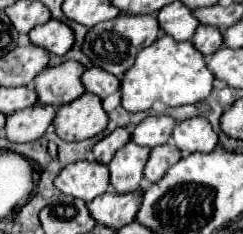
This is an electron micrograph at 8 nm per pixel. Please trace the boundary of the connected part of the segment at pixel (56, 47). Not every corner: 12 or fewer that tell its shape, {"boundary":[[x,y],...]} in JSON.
{"boundary":[[50,20],[30,32],[30,42],[64,56],[74,46],[68,24]]}

